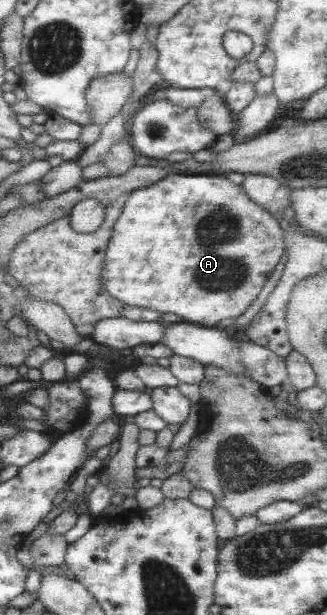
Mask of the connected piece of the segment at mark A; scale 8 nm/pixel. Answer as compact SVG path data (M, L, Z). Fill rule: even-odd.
M170 174L156 184L128 193L105 248L101 287L123 305L174 314L182 322L202 327L223 326L255 300L278 264L283 248L279 222L252 203L240 185L231 183L224 175Z

